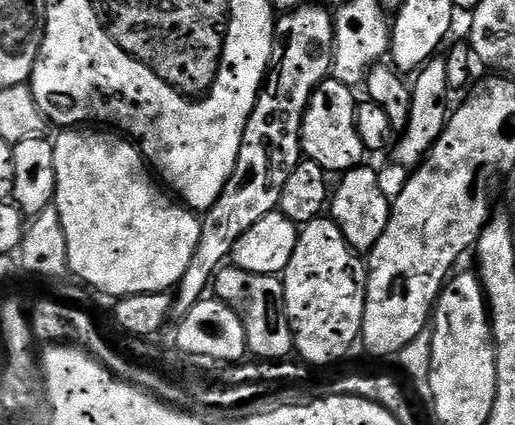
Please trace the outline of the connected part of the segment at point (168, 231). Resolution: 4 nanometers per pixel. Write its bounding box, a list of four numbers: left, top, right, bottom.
[52,130,201,298]

